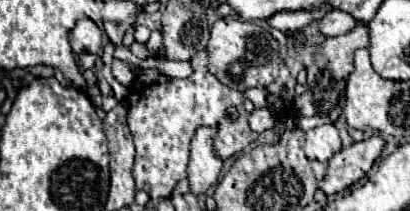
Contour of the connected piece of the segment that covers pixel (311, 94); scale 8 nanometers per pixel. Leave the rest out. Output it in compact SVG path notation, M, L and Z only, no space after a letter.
M361 22L357 24L357 28L351 34L327 38L321 44L321 50L319 50L313 66L307 70L307 86L305 86L305 92L299 98L295 98L295 110L301 116L317 116L317 114L329 116L335 122L339 118L339 114L343 112L343 106L345 106L347 78L355 70L353 52L359 48L367 48L367 46L369 46L369 34Z

